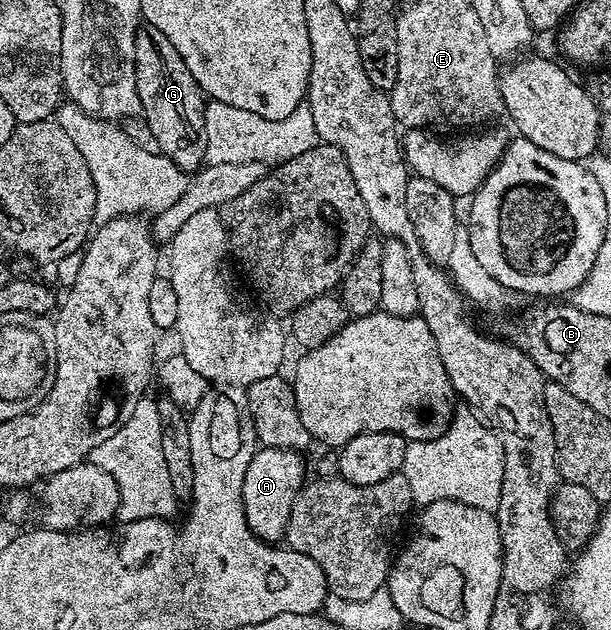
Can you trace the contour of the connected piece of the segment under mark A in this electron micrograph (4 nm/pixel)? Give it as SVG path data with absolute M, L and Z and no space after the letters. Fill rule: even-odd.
M262 447L255 450L252 462L248 463L239 501L249 529L262 541L278 543L285 536L292 503L306 479L301 457L297 450Z

